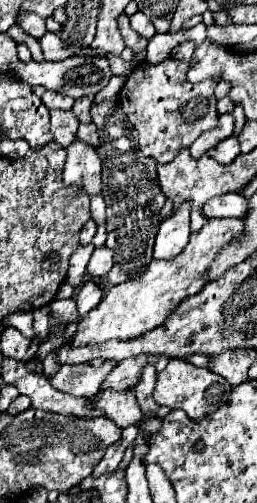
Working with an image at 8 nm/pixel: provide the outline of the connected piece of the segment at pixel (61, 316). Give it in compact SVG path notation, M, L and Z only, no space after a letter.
M74 298L54 300L50 306L52 306L52 318L56 324L60 324L60 328L64 328L68 322L74 322L76 318L80 318L76 304L74 304Z

